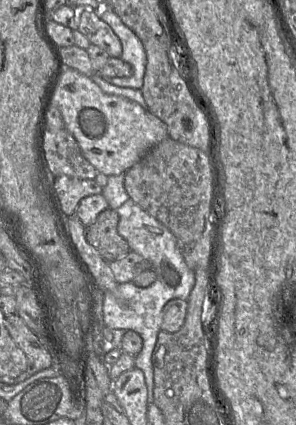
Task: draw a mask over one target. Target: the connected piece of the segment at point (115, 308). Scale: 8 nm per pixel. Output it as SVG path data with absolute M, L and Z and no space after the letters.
M131 198L116 209L119 215L118 233L127 241L130 250L140 254L151 263L156 280L148 287L138 287L133 282L119 283L109 291L104 291L103 317L109 328L133 330L143 340L142 350L135 356L135 367L144 373L147 386L148 405L153 402L154 373L152 354L161 330L163 307L171 299L188 300L195 284L195 274L190 269L171 231L156 218L136 204Z

